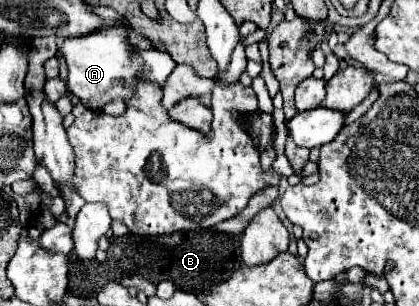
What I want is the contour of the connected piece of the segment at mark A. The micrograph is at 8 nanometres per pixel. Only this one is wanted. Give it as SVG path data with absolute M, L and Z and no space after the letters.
M124 22L106 24L90 34L66 38L58 46L58 54L68 64L68 88L80 102L90 110L102 110L112 100L132 100L140 80L152 82L158 88L164 88L168 76L176 68L176 62L168 52L158 48L138 48L130 42L130 26Z

